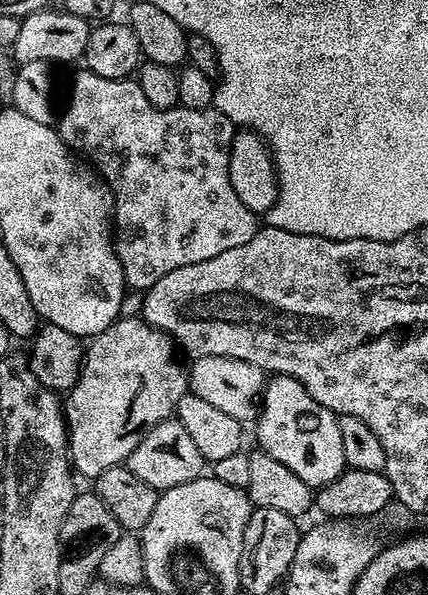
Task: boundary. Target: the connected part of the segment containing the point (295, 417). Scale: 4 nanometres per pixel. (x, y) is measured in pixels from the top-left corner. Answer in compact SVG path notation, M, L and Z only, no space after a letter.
M275 375L266 382L261 394L261 412L253 428L255 437L259 440L258 448L277 459L277 463L285 463L285 467L289 467L289 471L293 471L293 475L297 475L297 479L301 479L312 491L318 491L324 485L333 483L333 479L341 476L347 468L345 451L341 447L339 417L321 407L321 403L314 401L309 391L305 391L305 387L297 379Z

